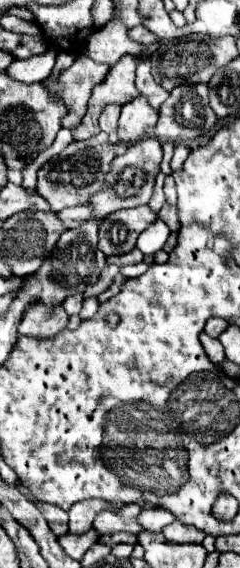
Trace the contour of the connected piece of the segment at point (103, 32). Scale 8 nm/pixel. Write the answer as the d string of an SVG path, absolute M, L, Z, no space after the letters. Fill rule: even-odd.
M109 21L103 29L99 29L99 35L93 33L87 39L83 55L97 63L113 65L121 55L141 55L141 51L147 51L147 47L131 41L127 37L127 27L121 21Z

